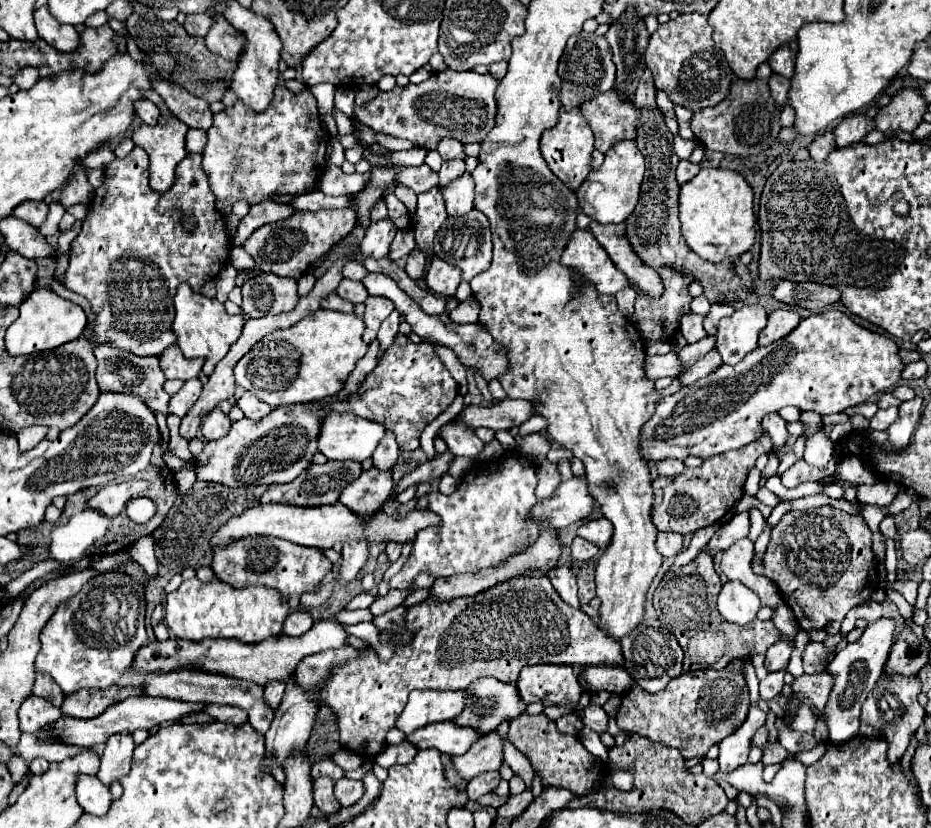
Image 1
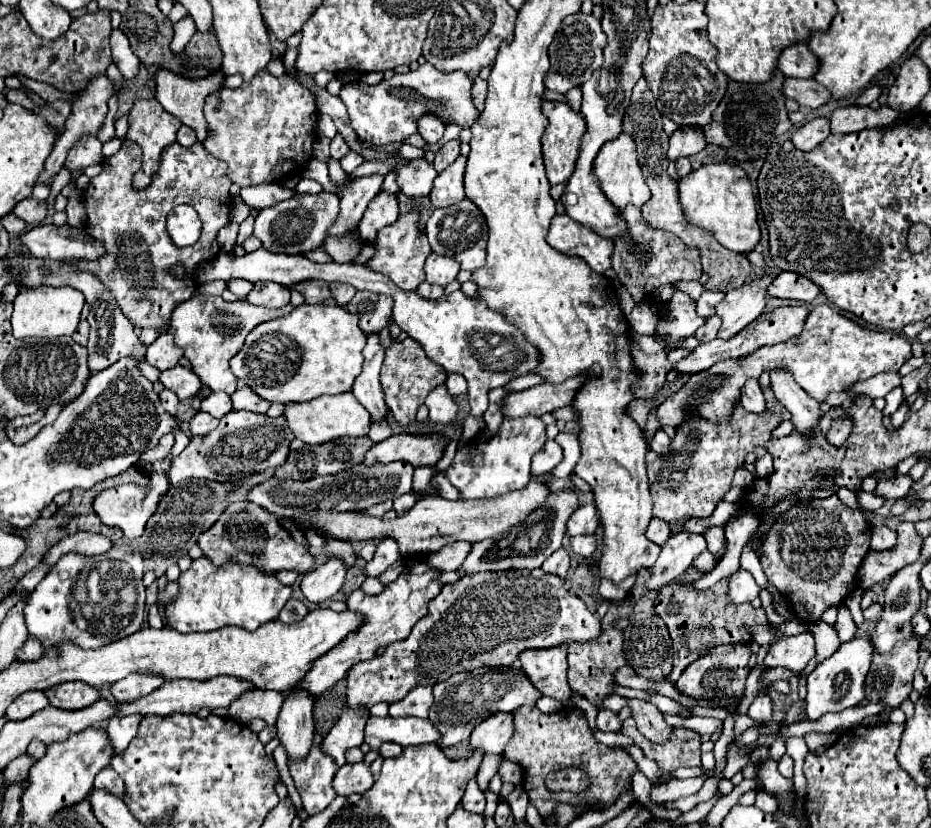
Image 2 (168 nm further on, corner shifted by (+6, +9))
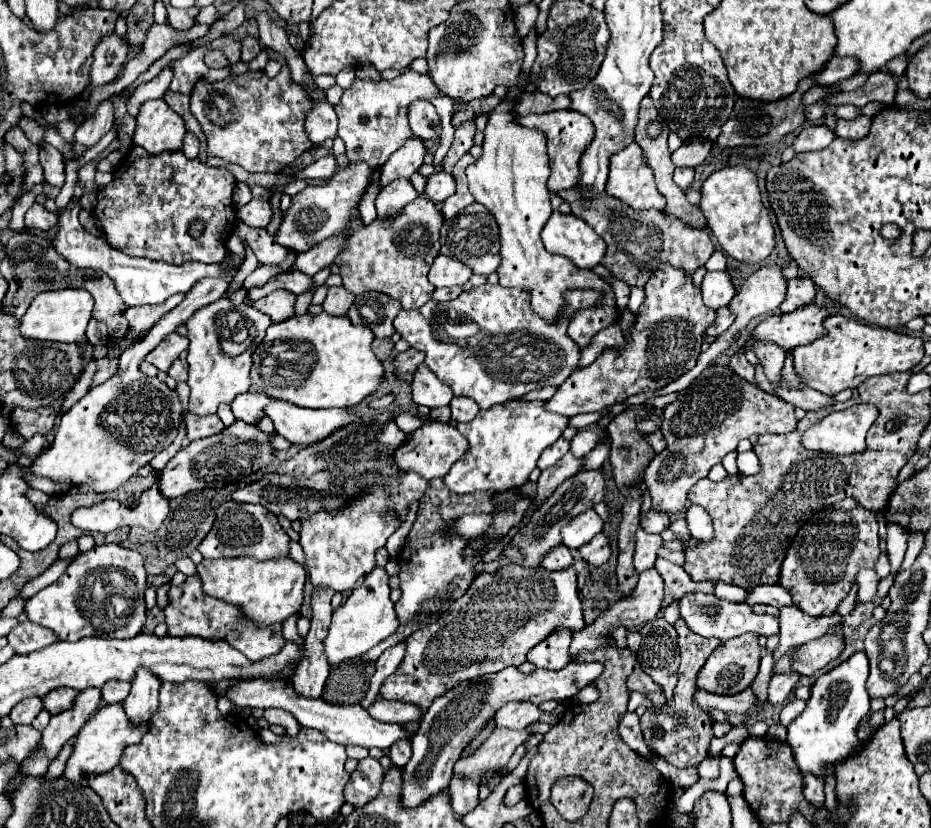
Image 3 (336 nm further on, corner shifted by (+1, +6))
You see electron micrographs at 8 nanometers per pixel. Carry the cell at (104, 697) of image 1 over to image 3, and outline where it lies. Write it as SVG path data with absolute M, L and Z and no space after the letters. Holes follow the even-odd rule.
M58 688L50 694L46 694L42 700L44 700L44 708L50 714L60 714L60 712L72 708L76 696L78 696L78 690L74 690L74 688Z

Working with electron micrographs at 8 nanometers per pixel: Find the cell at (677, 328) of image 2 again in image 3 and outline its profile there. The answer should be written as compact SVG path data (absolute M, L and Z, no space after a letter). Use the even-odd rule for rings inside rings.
M670 264L662 268L646 282L646 300L636 314L636 326L626 338L622 354L616 350L604 350L590 366L572 372L556 394L544 402L548 412L562 416L576 416L584 412L600 412L606 406L626 400L632 394L656 390L688 372L702 350L704 332L714 322L716 312L702 302L700 288L692 284L692 278Z

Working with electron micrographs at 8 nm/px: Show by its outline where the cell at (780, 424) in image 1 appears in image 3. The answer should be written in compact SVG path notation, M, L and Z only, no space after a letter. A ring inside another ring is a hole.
M736 352L736 354L730 358L730 368L732 368L740 378L744 378L746 382L756 384L756 378L754 378L754 366L746 360L746 356L744 356L742 352Z

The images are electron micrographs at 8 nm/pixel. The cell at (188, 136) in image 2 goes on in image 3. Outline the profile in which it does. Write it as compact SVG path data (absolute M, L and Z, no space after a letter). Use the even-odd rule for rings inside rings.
M186 132L182 152L186 154L186 158L196 158L198 156L198 138L192 132Z

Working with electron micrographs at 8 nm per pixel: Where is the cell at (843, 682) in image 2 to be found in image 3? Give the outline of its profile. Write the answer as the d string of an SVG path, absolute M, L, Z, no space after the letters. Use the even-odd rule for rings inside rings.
M856 652L846 662L838 664L836 668L822 674L814 682L806 708L788 726L788 738L786 738L786 742L794 752L794 760L802 772L812 772L822 778L824 764L834 766L838 764L838 760L846 760L846 756L852 756L858 750L860 740L856 738L856 728L860 720L870 712L870 696L864 688L866 678L868 678L866 652Z

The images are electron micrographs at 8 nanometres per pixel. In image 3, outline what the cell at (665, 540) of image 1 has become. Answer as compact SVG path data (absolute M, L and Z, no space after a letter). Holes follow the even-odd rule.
M648 512L642 518L642 528L650 534L662 534L670 526L670 516L660 514L660 512Z

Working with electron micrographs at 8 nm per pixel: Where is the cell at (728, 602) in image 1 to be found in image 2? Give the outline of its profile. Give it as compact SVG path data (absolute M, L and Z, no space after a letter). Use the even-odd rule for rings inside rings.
M739 569L737 573L733 573L729 577L729 599L735 605L751 603L757 595L759 595L759 587L757 587L755 579L751 577L751 573Z

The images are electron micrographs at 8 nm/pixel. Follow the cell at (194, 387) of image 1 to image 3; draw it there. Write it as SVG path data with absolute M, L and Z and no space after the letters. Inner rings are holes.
M178 358L170 370L168 370L168 376L172 376L176 382L186 382L188 380L188 362L184 358Z

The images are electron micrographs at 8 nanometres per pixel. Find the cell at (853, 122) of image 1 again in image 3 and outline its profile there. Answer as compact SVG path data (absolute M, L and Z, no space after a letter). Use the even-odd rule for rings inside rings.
M864 114L854 118L854 120L838 120L836 122L836 136L860 140L870 132L870 124L872 124L872 118L868 118Z

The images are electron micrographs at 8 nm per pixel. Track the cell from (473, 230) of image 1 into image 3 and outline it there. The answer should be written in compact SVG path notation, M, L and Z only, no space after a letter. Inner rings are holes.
M472 204L464 208L454 220L444 220L440 228L440 254L460 260L462 264L468 264L474 274L492 274L500 266L500 242L498 242L498 226L494 216L480 204Z

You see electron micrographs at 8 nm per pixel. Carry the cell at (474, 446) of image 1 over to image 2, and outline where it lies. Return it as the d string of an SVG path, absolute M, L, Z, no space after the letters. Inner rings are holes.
M437 385L435 389L431 389L425 399L425 405L429 407L429 419L433 423L439 423L439 425L455 423L459 409L457 409L457 405L445 385Z

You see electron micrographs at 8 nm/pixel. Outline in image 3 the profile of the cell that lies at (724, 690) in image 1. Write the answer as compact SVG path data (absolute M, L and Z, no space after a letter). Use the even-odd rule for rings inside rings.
M758 636L730 638L710 654L706 664L698 672L698 688L712 694L738 694L754 682L758 674L758 664L760 664Z

